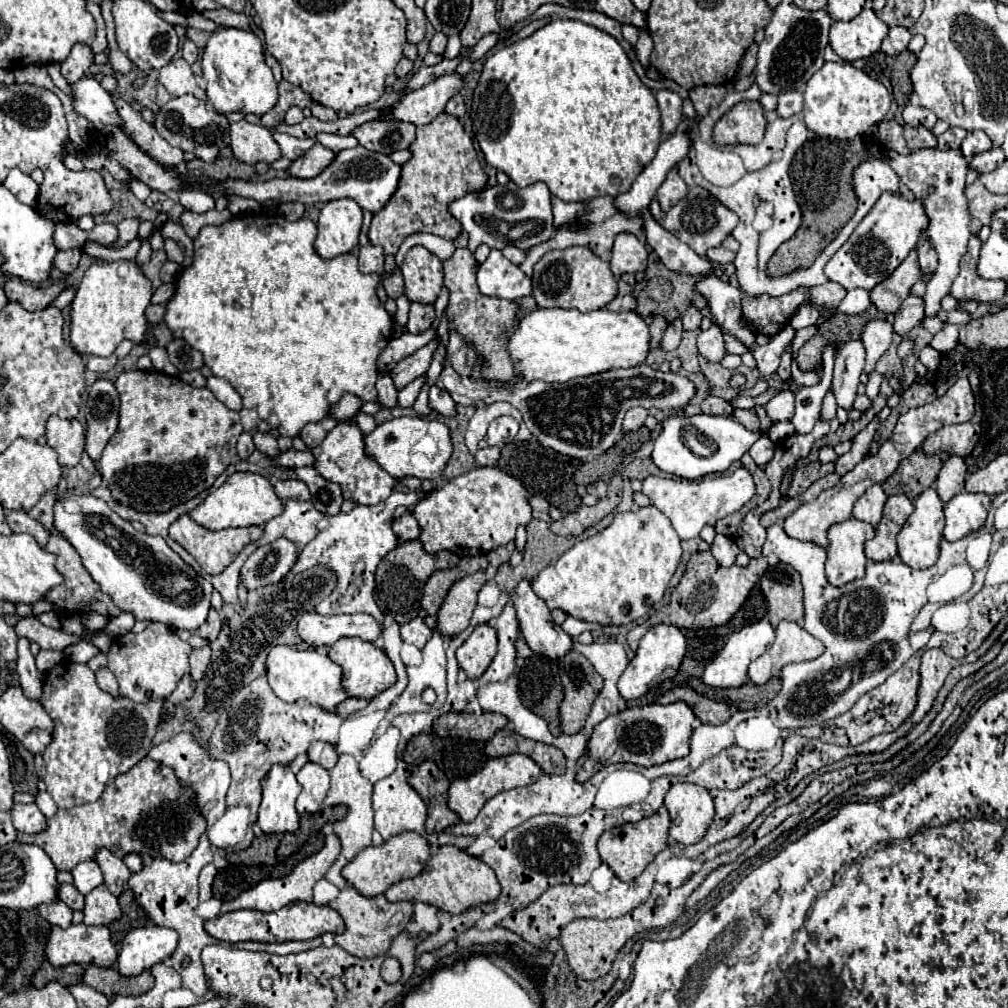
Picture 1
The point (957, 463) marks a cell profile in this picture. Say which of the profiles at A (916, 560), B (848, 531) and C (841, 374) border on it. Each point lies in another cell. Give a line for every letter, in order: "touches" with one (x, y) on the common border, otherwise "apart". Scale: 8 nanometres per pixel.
A: touches (938, 494)
B: apart
C: apart

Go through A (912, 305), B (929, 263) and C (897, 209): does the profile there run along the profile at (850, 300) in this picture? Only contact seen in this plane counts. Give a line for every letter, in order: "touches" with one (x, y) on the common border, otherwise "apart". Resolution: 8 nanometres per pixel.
A: apart
B: apart
C: touches (859, 287)

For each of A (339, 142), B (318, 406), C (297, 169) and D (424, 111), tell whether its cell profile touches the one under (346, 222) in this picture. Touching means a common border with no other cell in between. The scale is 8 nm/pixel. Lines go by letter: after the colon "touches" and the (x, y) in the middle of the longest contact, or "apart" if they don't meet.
A: apart
B: touches (318, 254)
C: apart
D: apart

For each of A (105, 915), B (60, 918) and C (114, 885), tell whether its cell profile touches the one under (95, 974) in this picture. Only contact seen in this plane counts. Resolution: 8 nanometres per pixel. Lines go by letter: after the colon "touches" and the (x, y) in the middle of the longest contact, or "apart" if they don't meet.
A: apart
B: apart
C: apart

